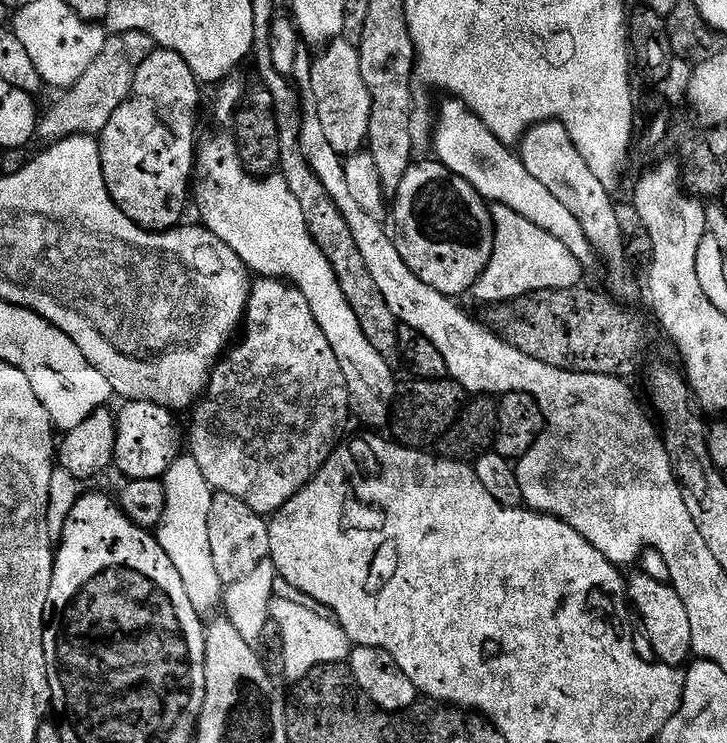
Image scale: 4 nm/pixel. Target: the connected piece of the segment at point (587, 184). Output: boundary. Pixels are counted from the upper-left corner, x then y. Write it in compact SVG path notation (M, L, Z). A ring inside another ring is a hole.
M547 120L541 124L535 124L524 136L518 145L518 155L520 161L530 170L533 178L538 178L574 218L582 225L582 230L586 230L586 238L592 243L592 249L596 251L597 257L601 261L612 264L612 276L616 279L615 295L621 301L632 302L636 295L641 295L642 288L636 285L636 280L632 276L624 276L624 228L620 225L620 216L616 213L616 204L612 201L613 193L602 182L598 182L598 177L594 175L594 170L590 170L590 165L586 163L586 158L578 150L566 130L566 126L558 120Z

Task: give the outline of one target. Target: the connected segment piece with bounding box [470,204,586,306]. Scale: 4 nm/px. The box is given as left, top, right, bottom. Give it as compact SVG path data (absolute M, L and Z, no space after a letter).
M501 204L491 205L492 224L496 228L494 238L494 254L486 266L486 270L472 287L471 299L481 300L484 306L506 304L520 296L528 296L532 292L541 292L551 288L575 288L581 283L580 275L586 272L585 265L570 254L558 238L546 234L546 230L534 226L522 218L522 214L514 214Z

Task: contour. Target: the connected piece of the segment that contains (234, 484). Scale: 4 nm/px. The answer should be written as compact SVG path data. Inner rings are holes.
M271 278L257 279L252 286L252 299L242 328L243 331L248 331L248 337L241 344L231 345L230 351L212 372L202 399L191 409L192 425L186 428L186 444L187 447L188 444L192 447L189 448L190 455L194 458L194 462L198 462L198 467L202 469L202 478L206 478L213 493L234 494L234 498L246 502L246 506L250 506L254 514L271 518L278 510L282 510L282 506L286 506L286 502L290 502L290 498L294 498L294 494L298 494L319 474L332 451L338 447L338 441L341 439L340 427L350 420L348 387L346 374L342 374L342 366L338 366L338 357L335 356L334 349L331 348L330 342L326 342L326 334L322 334L322 326L314 322L314 314L310 314L310 302L302 298L302 294L293 284Z

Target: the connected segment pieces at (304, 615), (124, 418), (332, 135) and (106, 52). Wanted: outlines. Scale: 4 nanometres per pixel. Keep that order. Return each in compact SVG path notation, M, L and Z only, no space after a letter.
M273 596L269 602L268 618L280 631L280 644L284 647L284 672L292 682L303 680L324 664L343 664L350 655L348 636L335 619L329 618L323 611L307 609L306 606Z
M130 400L123 407L116 416L115 470L124 475L125 481L161 479L182 455L182 428L176 425L177 417L154 402Z
M337 38L323 49L321 56L317 55L312 62L312 91L311 99L318 106L318 118L322 121L322 130L330 146L341 154L355 154L367 145L370 118L372 117L372 99L370 90L362 78L362 62L360 49L347 38Z
M118 32L109 35L102 54L99 54L86 74L69 88L63 89L59 93L60 101L45 116L43 113L38 124L39 135L44 135L48 142L64 140L67 136L99 137L106 122L114 118L114 110L118 110L118 106L126 102L142 62L146 62L153 50L151 38L141 32Z

